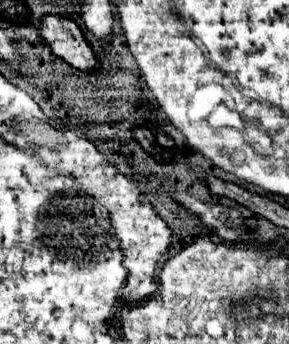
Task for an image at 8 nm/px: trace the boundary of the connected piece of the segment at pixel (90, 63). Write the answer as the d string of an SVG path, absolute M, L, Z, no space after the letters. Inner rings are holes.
M45 16L39 34L53 50L53 54L63 58L73 68L81 72L91 72L99 68L97 56L93 54L81 28L73 20L61 16Z

